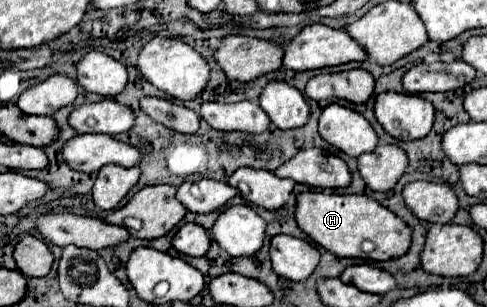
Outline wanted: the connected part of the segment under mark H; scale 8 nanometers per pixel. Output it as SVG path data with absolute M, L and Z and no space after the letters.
M302 192L296 204L296 222L318 246L342 258L380 262L404 256L410 248L410 226L366 194Z

